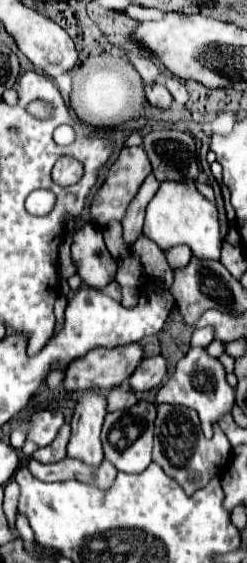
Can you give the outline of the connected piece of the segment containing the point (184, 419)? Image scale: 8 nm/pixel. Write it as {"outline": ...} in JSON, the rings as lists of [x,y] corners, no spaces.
{"outline":[[[158,404],[156,410],[158,414],[154,424],[152,458],[168,476],[178,480],[186,494],[194,494],[196,490],[204,488],[214,476],[220,476],[224,472],[230,456],[230,442],[220,428],[214,430],[214,436],[210,440],[204,438],[196,410],[186,410],[186,406],[170,404]]]}

